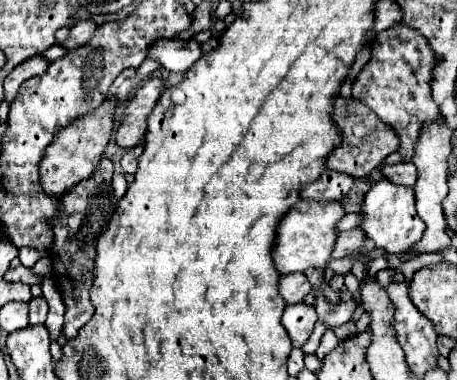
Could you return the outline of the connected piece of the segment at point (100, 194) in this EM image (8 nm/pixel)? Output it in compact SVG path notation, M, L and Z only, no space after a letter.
M91 176L79 184L75 184L57 208L53 218L53 242L49 246L51 260L51 278L61 294L65 304L65 338L73 340L79 328L93 316L93 304L81 302L85 298L85 288L93 284L93 262L95 262L95 246L99 238L99 228L107 228L111 216L115 214L117 200L109 182L103 182L99 176Z

